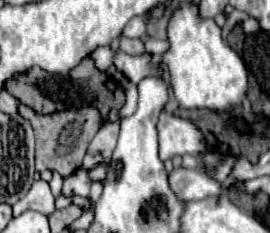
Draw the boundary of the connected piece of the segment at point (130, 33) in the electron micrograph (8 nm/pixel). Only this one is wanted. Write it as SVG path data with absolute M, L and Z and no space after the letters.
M133 17L133 19L125 25L125 29L123 29L121 33L123 33L123 37L131 37L131 39L143 37L143 35L145 35L145 21L143 21L143 17Z

